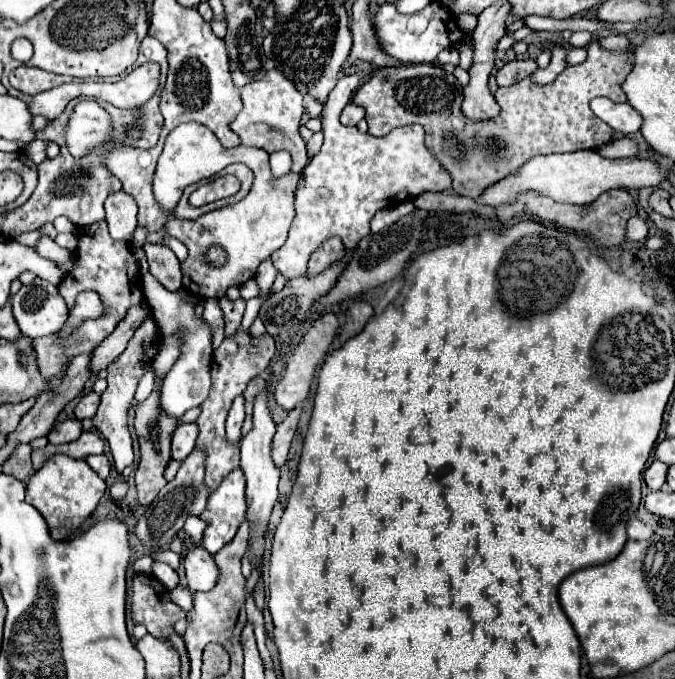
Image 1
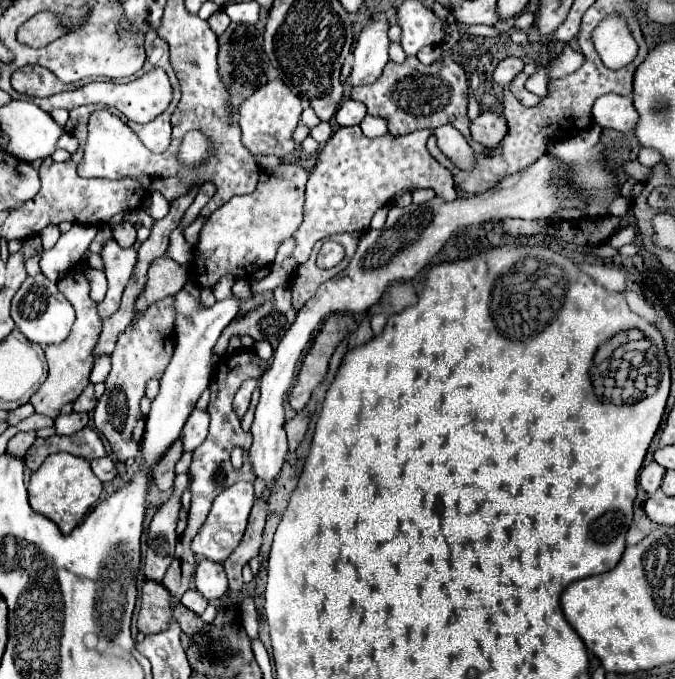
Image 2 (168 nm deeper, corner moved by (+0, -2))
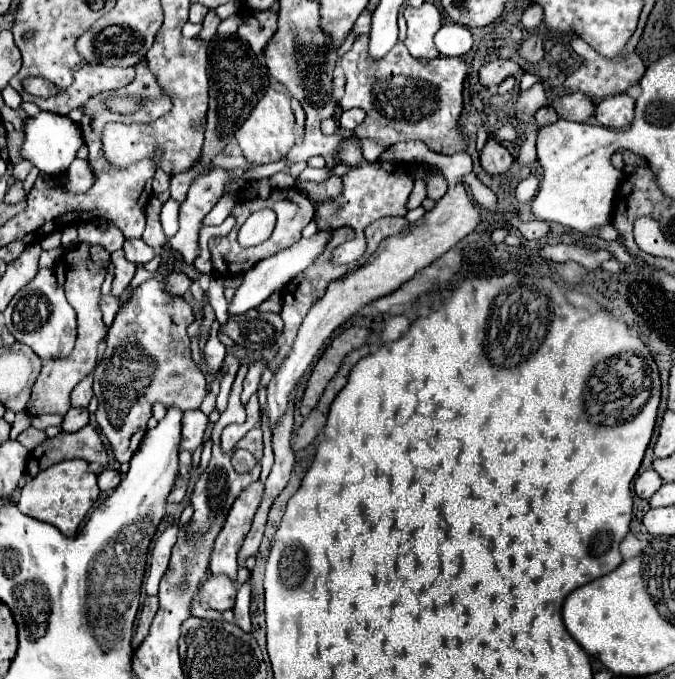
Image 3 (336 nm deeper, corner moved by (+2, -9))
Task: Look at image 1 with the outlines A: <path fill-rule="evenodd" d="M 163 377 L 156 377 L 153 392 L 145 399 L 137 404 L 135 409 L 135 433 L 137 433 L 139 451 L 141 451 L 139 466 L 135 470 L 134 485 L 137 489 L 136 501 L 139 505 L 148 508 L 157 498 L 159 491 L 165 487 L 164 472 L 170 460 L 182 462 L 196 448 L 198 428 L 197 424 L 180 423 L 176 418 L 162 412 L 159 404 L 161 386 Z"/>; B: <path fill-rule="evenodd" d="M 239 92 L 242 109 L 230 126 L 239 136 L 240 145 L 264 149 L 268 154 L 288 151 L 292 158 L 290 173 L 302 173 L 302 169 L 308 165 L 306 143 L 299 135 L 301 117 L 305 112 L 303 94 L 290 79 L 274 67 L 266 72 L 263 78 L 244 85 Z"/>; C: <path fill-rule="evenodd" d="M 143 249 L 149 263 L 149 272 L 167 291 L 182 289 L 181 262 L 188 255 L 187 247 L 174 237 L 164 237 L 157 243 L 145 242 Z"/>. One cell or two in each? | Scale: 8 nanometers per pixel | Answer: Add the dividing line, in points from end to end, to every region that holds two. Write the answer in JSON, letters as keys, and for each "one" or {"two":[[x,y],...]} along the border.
{"A":{"two":[[178,422],[171,434],[169,446],[171,459]]},"B":"one","C":{"two":[[162,240],[171,251],[180,262]]}}

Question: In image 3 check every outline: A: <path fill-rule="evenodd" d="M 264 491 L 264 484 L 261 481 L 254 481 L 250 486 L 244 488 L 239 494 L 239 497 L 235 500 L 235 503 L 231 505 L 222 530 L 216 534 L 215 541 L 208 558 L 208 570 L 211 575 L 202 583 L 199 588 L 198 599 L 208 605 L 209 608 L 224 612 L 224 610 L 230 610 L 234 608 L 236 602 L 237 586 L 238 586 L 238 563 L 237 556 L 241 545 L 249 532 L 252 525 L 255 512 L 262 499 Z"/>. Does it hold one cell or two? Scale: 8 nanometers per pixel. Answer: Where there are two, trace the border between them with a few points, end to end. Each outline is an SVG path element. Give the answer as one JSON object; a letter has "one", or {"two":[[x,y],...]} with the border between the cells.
{"A":{"two":[[211,574],[223,573],[236,586]]}}

